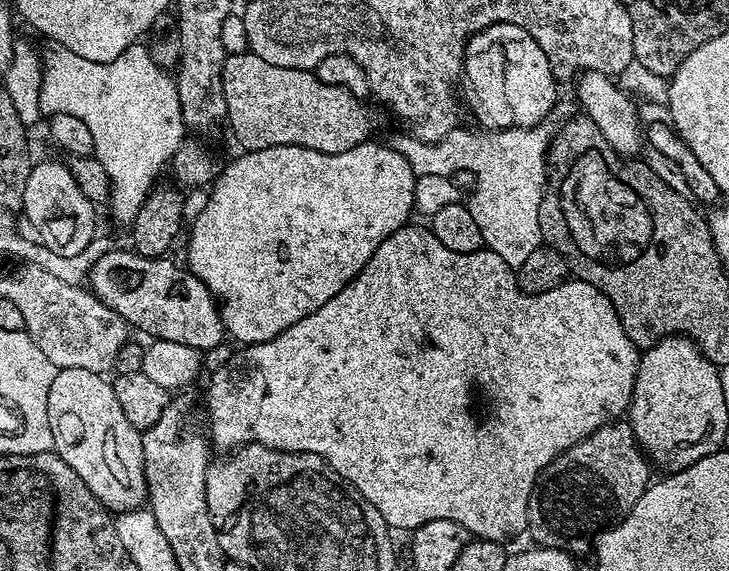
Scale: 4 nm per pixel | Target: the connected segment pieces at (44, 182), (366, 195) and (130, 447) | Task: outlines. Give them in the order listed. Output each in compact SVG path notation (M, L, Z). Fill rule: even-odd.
M48 160L45 164L33 163L30 178L26 178L26 194L24 195L23 215L28 215L32 228L37 232L39 243L45 244L54 254L59 256L73 256L82 254L86 246L97 235L97 209L78 190L78 182L65 163L55 164Z
M365 142L346 150L342 154L322 154L318 150L303 148L297 144L270 144L262 150L253 152L244 150L239 154L237 160L232 160L228 165L219 169L214 183L211 185L212 193L208 196L208 201L200 208L200 213L196 216L196 221L192 224L192 229L188 232L188 261L186 267L189 272L197 276L203 284L210 290L210 294L216 299L216 305L220 307L220 317L224 323L225 333L237 340L237 345L247 346L250 344L261 344L302 322L306 314L314 314L318 306L330 302L338 290L342 290L355 278L370 262L374 250L394 230L404 227L409 223L413 215L414 205L412 202L412 191L416 185L417 169L412 169L412 164L400 152L395 152L392 148L387 148L384 144L372 144Z
M59 369L50 385L48 412L56 455L86 482L90 494L94 494L109 513L129 512L147 501L141 429L126 422L126 414L122 414L122 406L118 406L118 398L114 398L111 383L101 373Z

